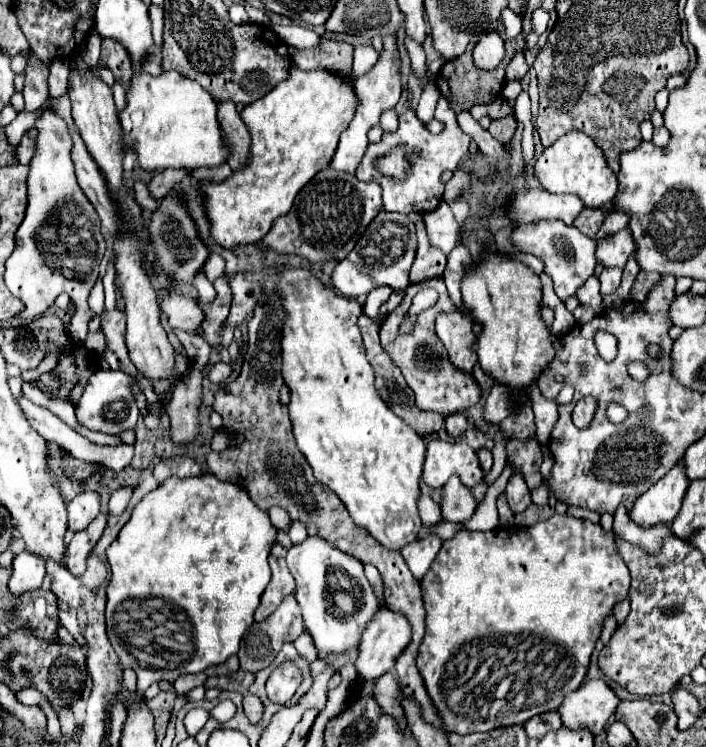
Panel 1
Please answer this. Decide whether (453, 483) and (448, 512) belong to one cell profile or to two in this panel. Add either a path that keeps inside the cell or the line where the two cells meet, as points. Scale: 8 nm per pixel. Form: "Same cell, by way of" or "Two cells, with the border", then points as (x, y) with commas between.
Same cell, by way of (450, 498)

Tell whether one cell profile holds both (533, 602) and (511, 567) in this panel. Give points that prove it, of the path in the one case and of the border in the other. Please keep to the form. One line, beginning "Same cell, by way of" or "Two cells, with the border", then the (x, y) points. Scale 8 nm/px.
Same cell, by way of (525, 582)

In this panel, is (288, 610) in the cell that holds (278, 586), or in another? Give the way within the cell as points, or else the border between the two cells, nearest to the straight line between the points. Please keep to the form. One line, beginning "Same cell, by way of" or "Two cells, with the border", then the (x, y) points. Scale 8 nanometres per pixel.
Two cells, with the border (254, 622), (264, 621), (269, 615), (278, 610), (279, 605), (289, 595), (294, 596)

